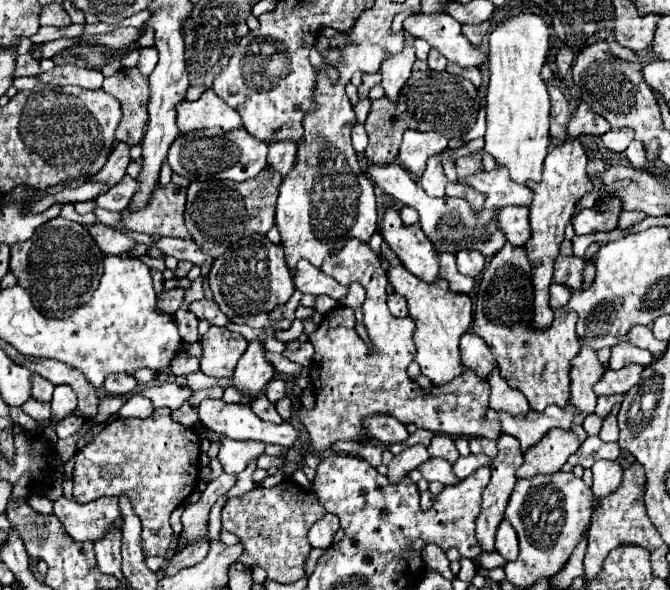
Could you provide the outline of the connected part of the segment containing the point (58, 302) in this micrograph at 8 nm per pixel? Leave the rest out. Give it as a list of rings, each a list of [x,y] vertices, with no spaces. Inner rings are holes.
[[[59,216],[55,222],[47,222],[35,238],[11,248],[9,270],[15,274],[17,284],[31,294],[33,306],[43,316],[65,318],[87,304],[97,290],[103,276],[103,254],[81,224]]]

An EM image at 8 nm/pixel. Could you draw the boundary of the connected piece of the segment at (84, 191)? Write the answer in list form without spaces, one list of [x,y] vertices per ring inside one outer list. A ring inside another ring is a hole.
[[[85,182],[79,190],[63,190],[63,194],[59,194],[59,202],[85,202],[85,200],[95,200],[99,194],[107,192],[109,186],[97,184],[97,182]]]

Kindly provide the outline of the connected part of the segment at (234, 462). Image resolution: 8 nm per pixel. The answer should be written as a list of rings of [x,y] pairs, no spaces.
[[[197,426],[195,428],[195,434],[199,438],[207,438],[211,442],[219,442],[219,454],[217,454],[217,460],[221,462],[223,466],[223,472],[227,474],[239,474],[247,468],[247,464],[251,462],[251,458],[255,456],[261,456],[263,450],[265,450],[265,444],[263,442],[251,442],[251,440],[245,440],[245,442],[239,442],[239,440],[231,440],[223,434],[215,434],[203,426]]]

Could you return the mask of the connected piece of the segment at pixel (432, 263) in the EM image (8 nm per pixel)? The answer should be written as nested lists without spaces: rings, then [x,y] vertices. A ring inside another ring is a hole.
[[[387,208],[383,214],[383,220],[379,224],[381,234],[389,248],[395,252],[395,256],[403,262],[403,266],[415,274],[417,278],[423,278],[427,282],[435,280],[439,276],[439,260],[435,254],[435,246],[431,240],[423,234],[419,224],[405,226],[399,210]]]

